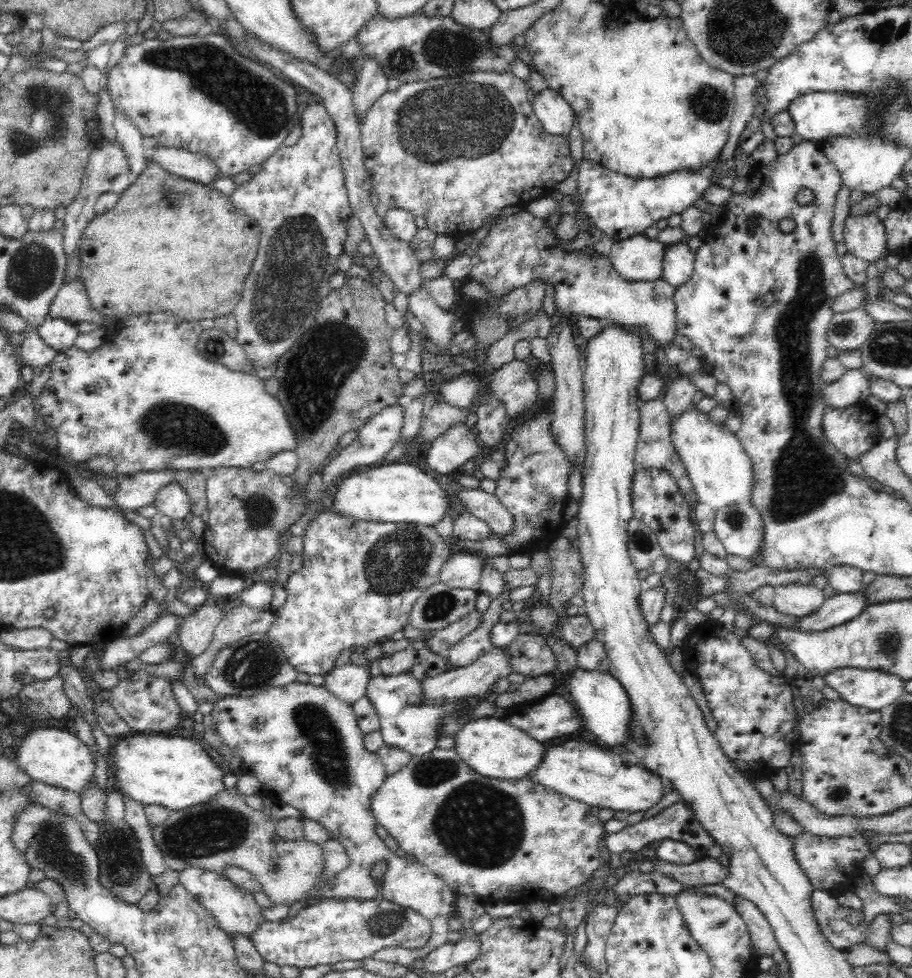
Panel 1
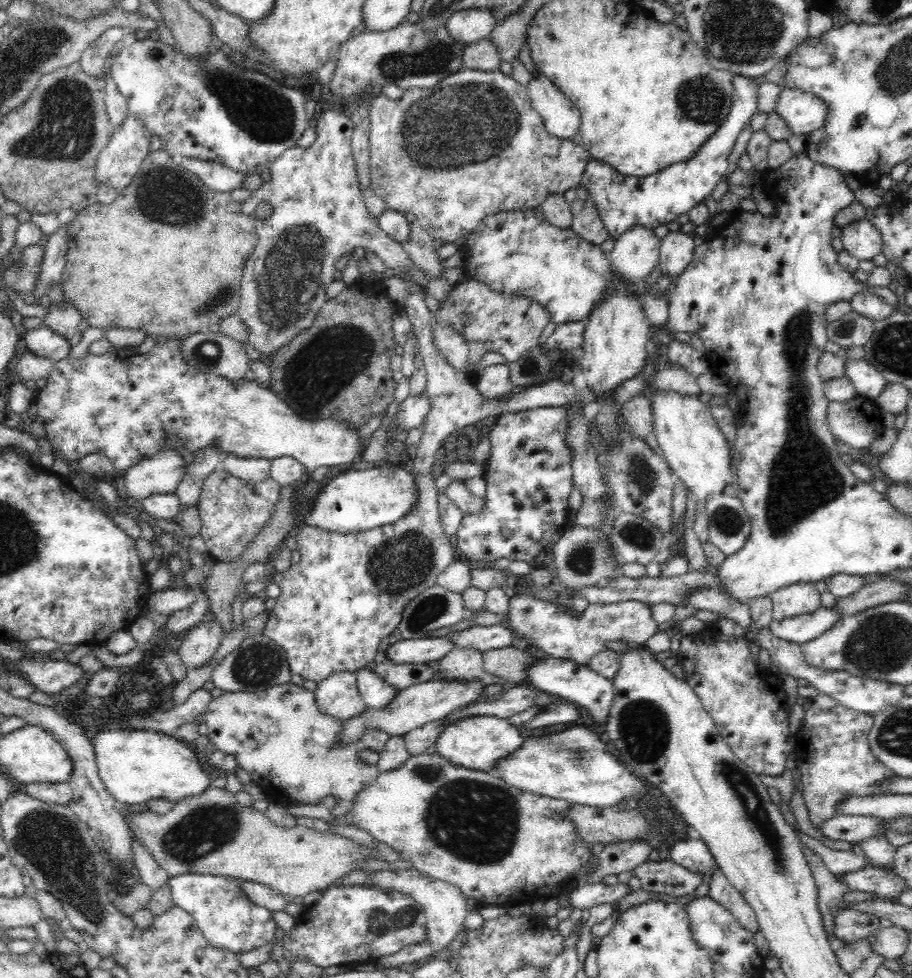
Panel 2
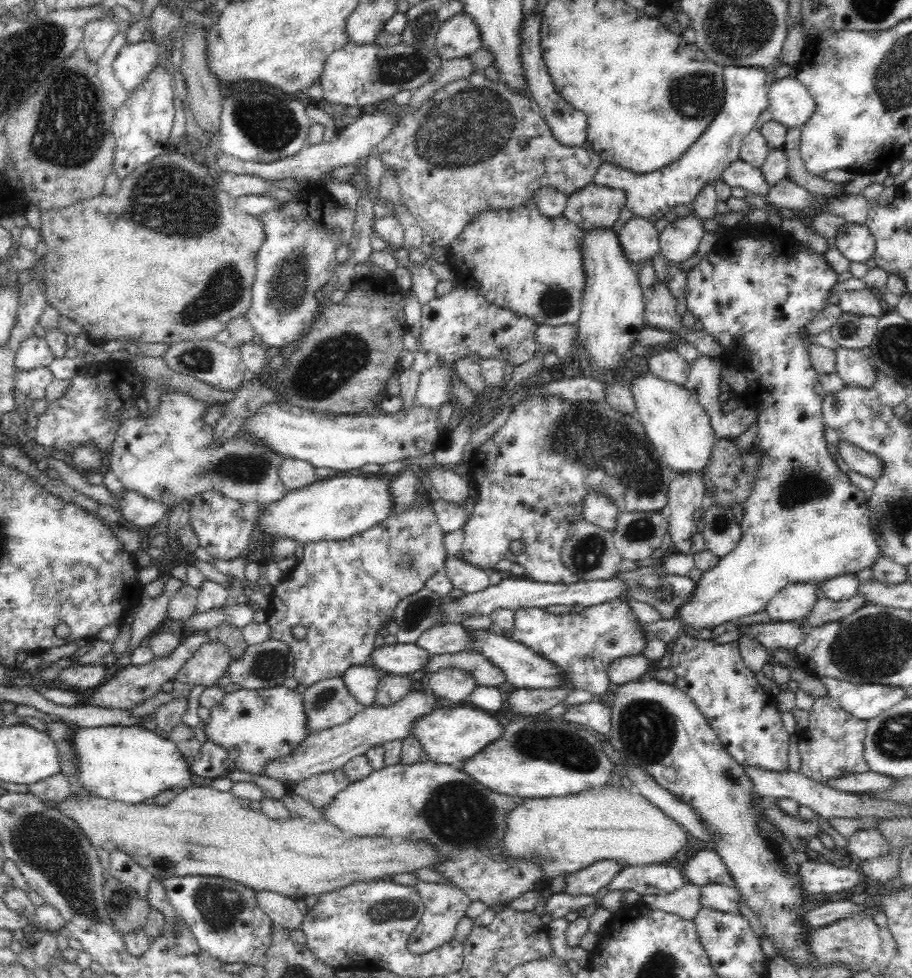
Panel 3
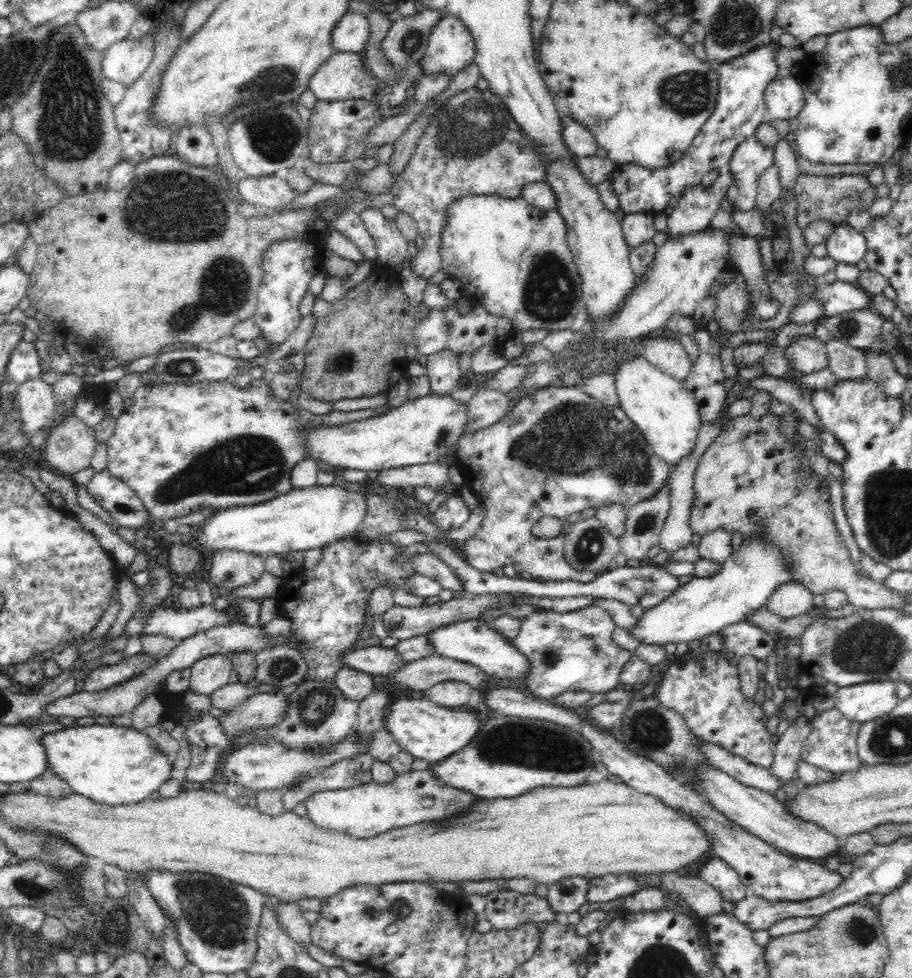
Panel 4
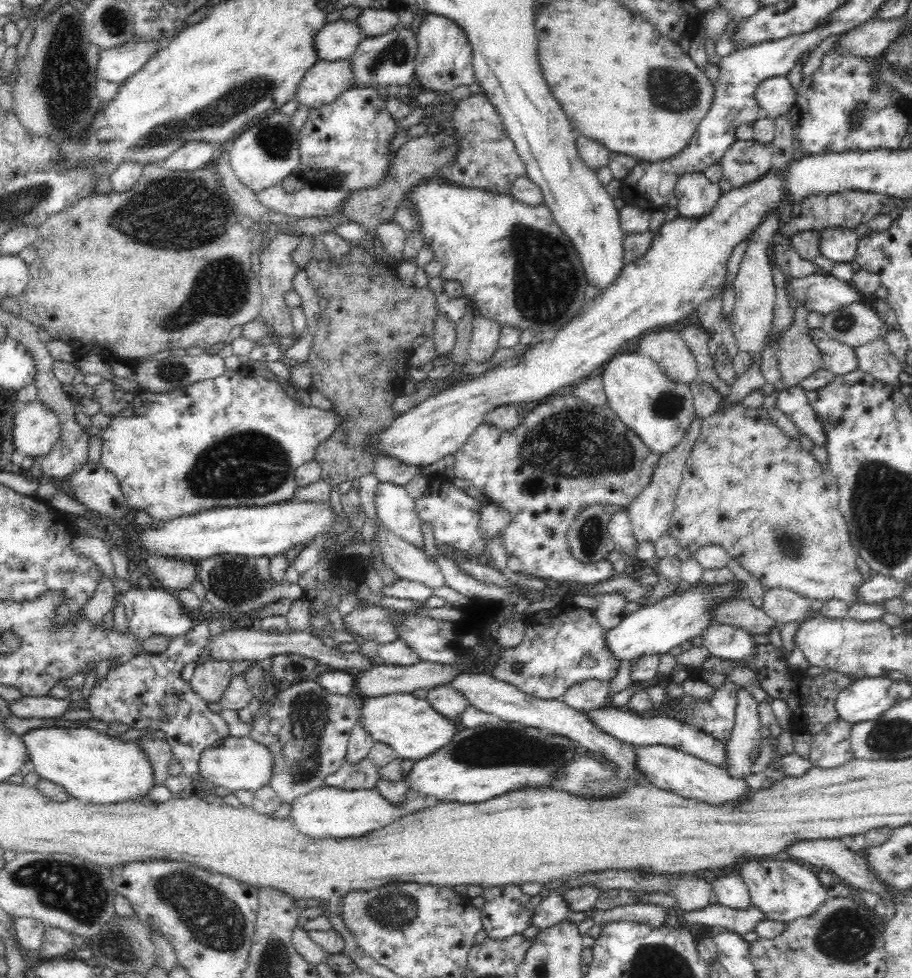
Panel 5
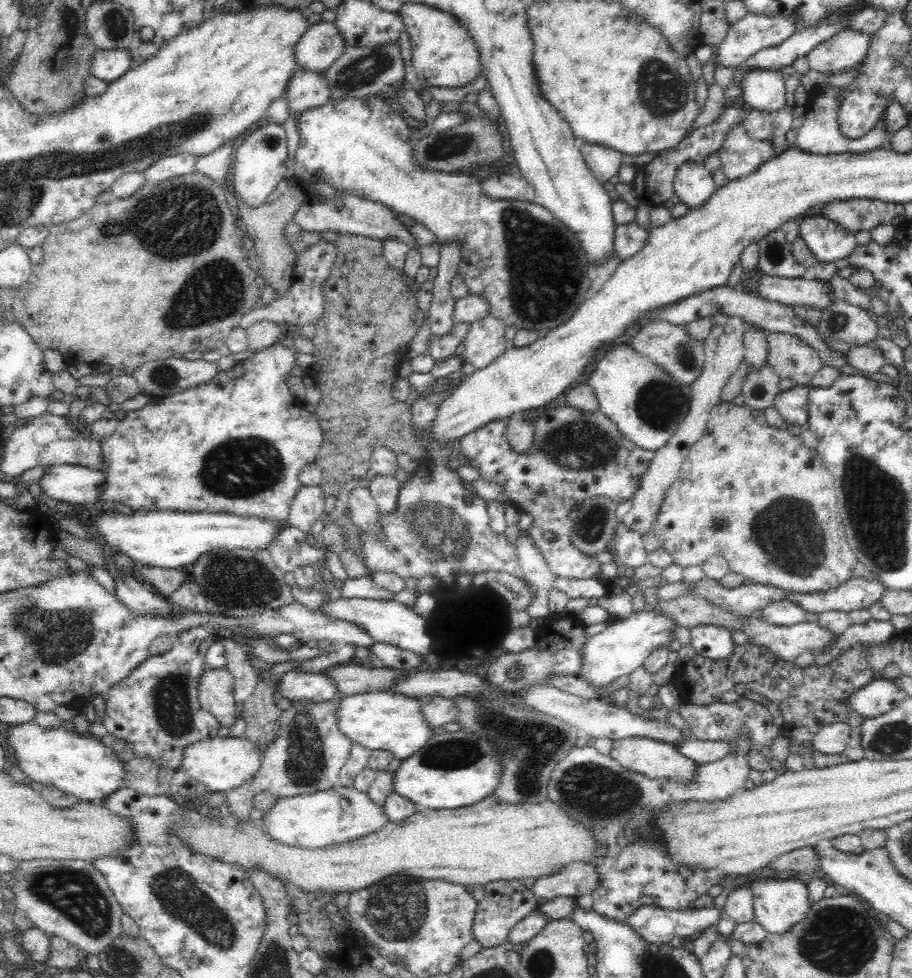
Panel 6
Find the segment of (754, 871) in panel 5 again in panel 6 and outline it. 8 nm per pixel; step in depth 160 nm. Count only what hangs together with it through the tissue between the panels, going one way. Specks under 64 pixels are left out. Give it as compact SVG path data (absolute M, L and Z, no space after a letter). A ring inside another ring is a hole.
M801 877L761 879L752 883L755 922L763 927L766 934L783 935L806 917L811 905L808 901L806 883L807 879Z

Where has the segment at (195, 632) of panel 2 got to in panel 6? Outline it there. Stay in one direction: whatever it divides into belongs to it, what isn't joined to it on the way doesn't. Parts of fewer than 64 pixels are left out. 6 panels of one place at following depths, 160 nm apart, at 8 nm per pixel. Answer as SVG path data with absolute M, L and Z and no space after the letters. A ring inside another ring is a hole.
M206 668L198 690L202 708L210 712L220 726L230 728L235 725L239 705L233 693L234 677L227 668Z

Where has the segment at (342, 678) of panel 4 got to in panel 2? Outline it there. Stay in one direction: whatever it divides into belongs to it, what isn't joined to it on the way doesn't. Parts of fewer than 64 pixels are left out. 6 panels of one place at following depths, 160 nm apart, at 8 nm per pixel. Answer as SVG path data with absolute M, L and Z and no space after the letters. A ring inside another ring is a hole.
M368 667L357 669L354 672L354 677L356 677L359 695L368 708L386 706L397 693L374 670Z

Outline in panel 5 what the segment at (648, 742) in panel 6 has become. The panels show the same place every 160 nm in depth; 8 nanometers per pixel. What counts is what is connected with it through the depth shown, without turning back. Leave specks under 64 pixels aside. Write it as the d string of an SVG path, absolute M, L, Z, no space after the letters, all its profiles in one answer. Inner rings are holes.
M663 744L642 745L642 748L634 747L634 759L636 759L634 762L636 770L646 783L682 796L684 799L722 805L740 803L748 797L750 792L745 780L733 780L724 768Z

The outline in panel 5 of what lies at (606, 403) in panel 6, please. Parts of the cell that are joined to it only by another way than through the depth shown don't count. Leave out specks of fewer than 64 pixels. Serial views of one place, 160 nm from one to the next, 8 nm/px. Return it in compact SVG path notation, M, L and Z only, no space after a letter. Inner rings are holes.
M640 352L636 354L620 354L620 356L612 356L612 359L602 374L598 374L602 380L602 389L606 395L606 404L612 412L616 413L618 419L633 430L634 434L638 436L642 443L652 452L658 455L666 454L684 437L690 420L695 416L695 406L693 403L693 392L688 384L682 384L674 381L666 374L660 371L659 365L648 356L642 355Z

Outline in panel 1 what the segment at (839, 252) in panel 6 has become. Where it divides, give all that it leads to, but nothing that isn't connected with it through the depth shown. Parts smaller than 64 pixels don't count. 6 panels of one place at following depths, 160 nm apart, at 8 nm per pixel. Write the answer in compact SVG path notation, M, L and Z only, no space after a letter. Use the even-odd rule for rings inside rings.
M874 213L864 216L848 216L845 220L843 240L847 252L865 260L875 262L886 255L884 223Z

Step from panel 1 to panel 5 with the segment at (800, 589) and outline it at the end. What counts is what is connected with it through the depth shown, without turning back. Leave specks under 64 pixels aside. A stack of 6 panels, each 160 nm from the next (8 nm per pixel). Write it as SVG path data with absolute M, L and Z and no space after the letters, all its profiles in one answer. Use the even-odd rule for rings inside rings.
M774 588L764 594L764 612L772 621L783 625L804 620L811 610L810 606L811 600L796 594L796 591Z

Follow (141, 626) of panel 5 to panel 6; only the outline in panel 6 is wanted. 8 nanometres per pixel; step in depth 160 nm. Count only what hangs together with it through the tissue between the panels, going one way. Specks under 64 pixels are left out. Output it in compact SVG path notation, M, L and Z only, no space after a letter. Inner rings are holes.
M125 574L114 578L115 597L135 614L165 614L171 616L176 610L164 597L146 590L137 576Z

